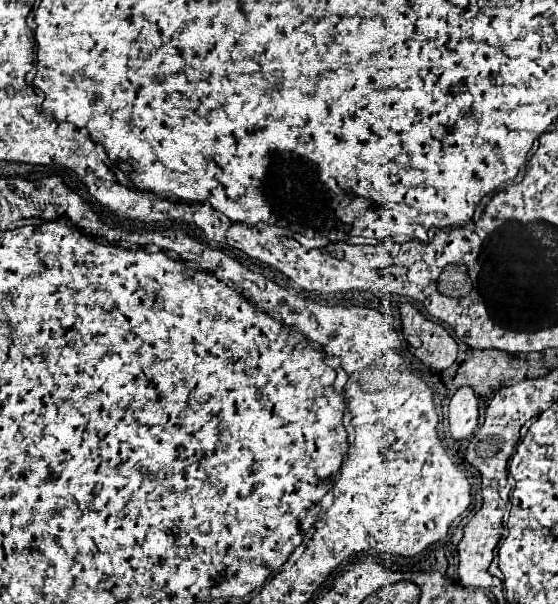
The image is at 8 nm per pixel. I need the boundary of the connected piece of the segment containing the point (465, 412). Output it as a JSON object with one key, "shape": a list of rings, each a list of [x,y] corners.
{"shape":[[[461,387],[449,403],[449,427],[453,439],[467,439],[477,427],[477,399],[471,387]]]}

